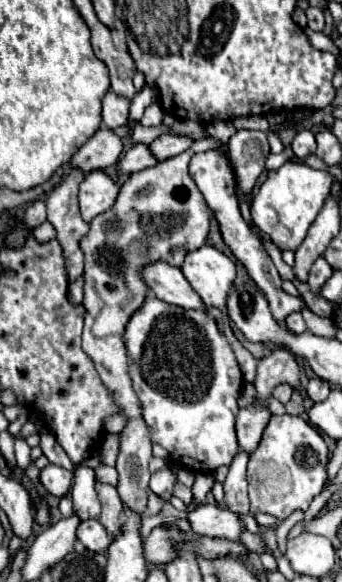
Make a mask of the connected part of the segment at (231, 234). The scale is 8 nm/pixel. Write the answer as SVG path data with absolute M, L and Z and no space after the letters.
M209 150L209 152L201 152L195 154L189 162L189 172L191 178L195 180L199 192L203 194L207 206L213 210L217 222L219 222L219 230L221 236L225 240L225 244L229 246L229 250L233 252L233 256L245 266L247 274L253 278L253 282L259 286L259 290L265 294L265 298L269 300L271 312L275 316L277 322L283 322L287 314L293 314L295 310L303 310L303 300L297 296L289 296L281 290L281 278L279 272L273 264L273 260L269 258L269 254L265 252L261 240L257 238L257 234L249 228L249 224L243 220L241 210L239 210L239 200L237 200L237 178L233 174L233 168L227 160L227 156L219 150Z

